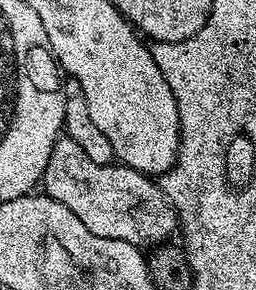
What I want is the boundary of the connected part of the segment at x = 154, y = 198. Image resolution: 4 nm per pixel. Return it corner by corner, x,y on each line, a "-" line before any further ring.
59,136
40,185
45,196
63,203
88,231
101,238
123,239
146,249
171,240
180,225
167,194
153,178
121,163
94,163
74,137

